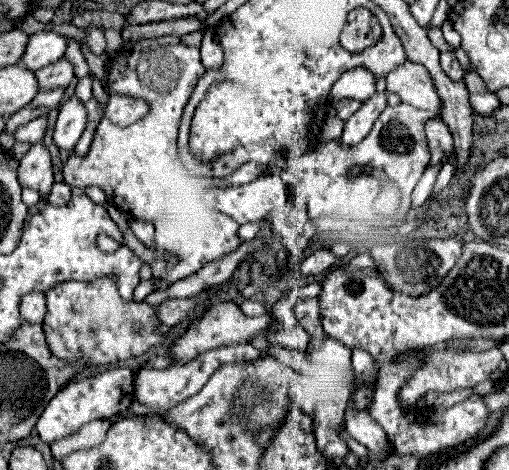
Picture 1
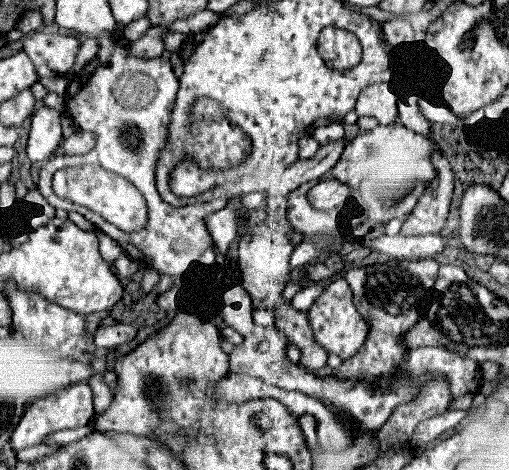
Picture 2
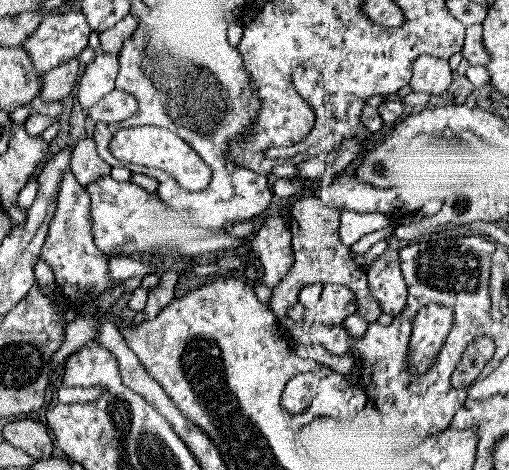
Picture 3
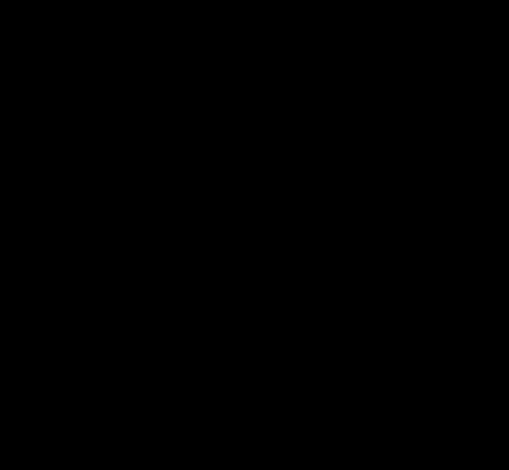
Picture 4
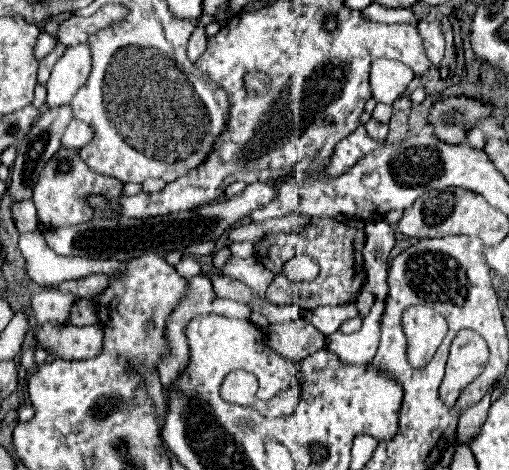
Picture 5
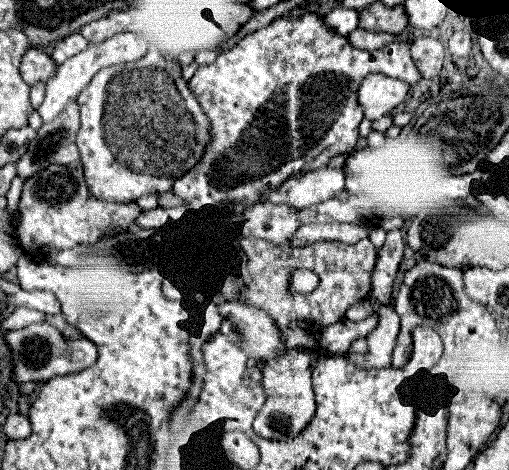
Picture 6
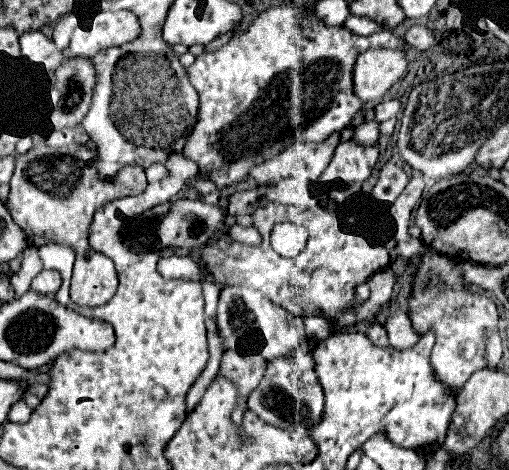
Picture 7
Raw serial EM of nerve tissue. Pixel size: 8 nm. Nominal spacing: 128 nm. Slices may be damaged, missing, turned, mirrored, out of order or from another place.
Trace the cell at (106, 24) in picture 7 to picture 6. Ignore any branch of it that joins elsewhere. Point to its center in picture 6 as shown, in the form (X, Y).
(75, 74)

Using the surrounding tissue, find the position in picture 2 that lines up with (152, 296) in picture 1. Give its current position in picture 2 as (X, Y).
(125, 315)

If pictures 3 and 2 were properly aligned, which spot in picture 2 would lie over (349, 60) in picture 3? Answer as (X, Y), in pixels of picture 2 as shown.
(292, 90)

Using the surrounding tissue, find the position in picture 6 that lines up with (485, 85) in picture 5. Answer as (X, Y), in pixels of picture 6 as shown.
(482, 103)

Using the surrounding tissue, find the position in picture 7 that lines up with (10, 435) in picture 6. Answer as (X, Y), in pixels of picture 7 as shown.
(13, 417)

